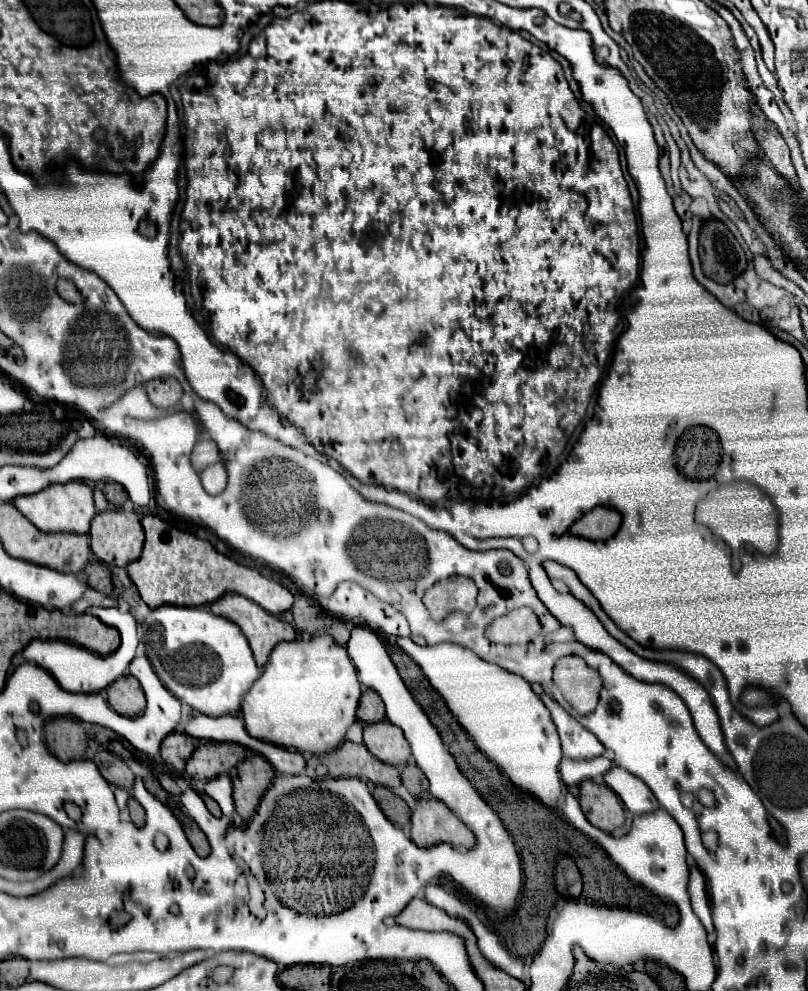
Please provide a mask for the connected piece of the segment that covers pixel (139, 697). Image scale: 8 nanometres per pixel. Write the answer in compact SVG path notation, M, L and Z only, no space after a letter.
M123 676L107 688L109 706L121 716L139 716L145 710L145 694L139 680L133 676Z

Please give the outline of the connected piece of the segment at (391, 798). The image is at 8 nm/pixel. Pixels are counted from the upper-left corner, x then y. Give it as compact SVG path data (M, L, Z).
M377 786L375 792L373 792L373 798L377 800L379 808L383 810L383 814L385 814L393 824L403 826L403 824L409 822L409 818L411 818L411 810L409 810L407 804L405 804L399 796L395 796L389 788L381 788L381 786Z

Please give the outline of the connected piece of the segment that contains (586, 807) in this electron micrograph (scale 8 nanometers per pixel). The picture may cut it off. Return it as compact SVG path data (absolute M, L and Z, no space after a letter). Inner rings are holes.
M585 780L581 784L579 804L585 818L593 826L601 828L603 832L613 832L615 828L625 824L625 812L623 812L619 796L603 784Z

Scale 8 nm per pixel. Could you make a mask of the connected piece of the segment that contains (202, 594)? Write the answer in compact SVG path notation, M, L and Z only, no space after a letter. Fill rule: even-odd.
M143 516L141 524L145 530L143 554L127 566L127 572L149 608L159 608L165 604L205 606L225 594L241 594L271 614L283 614L293 606L293 594L287 588L261 576L257 570L241 566L219 554L209 542L199 540L189 532L171 528L157 516Z

